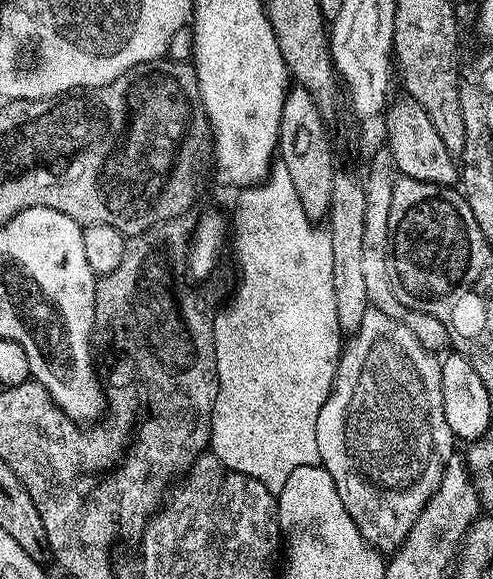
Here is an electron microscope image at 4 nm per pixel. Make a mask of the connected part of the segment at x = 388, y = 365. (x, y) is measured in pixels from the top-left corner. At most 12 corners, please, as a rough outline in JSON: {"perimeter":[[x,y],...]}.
{"perimeter":[[370,307],[319,422],[321,467],[396,552],[454,455],[441,360]]}

